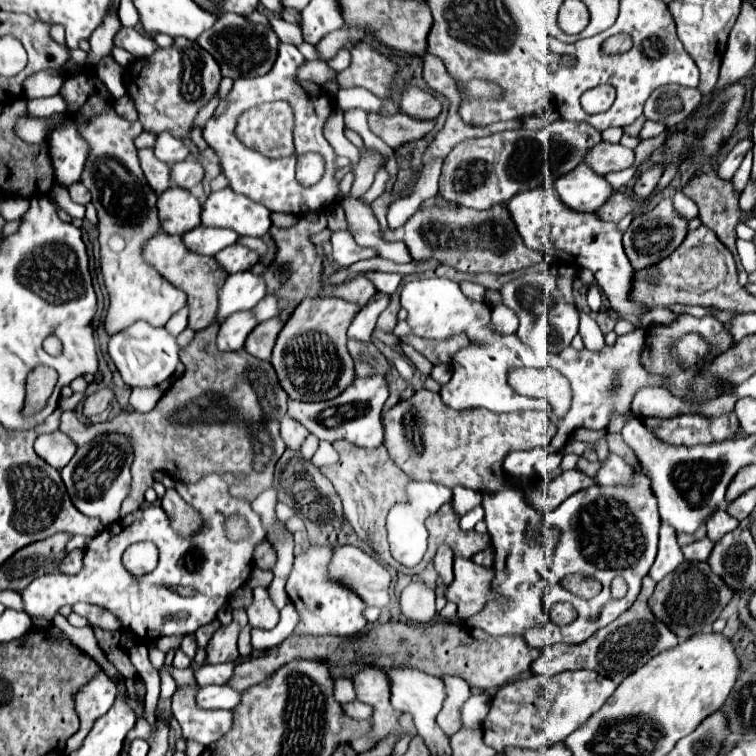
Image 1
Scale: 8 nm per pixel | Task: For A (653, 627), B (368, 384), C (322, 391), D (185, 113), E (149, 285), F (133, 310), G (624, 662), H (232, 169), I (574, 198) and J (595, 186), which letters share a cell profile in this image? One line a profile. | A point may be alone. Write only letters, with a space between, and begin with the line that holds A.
A G
B
C
D
E F
H
I J

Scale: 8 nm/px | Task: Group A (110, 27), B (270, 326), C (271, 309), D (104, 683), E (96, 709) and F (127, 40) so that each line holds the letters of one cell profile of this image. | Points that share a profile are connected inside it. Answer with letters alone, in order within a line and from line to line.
A
B
C
D E
F

